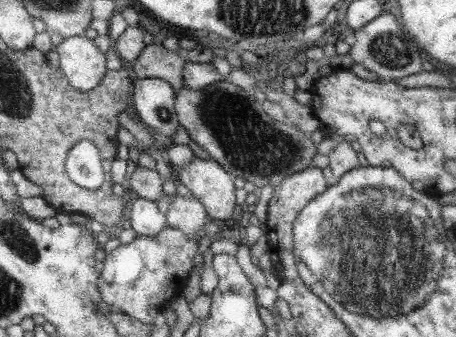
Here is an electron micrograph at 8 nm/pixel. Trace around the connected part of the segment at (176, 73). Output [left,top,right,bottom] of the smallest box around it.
[129,41,188,91]

